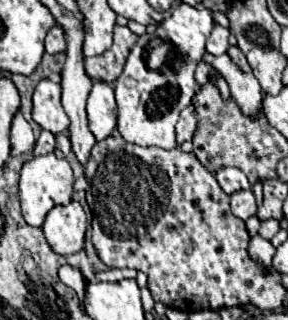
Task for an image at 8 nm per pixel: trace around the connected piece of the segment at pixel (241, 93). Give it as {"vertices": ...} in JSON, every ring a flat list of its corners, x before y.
{"vertices":[[205,54,203,60,213,64,217,68,217,72,227,80,227,84,231,88,231,96,237,100,239,108,245,114,255,116,261,106,263,92,261,92,257,78,253,76,253,72,243,72,227,54,223,54,223,56]]}

